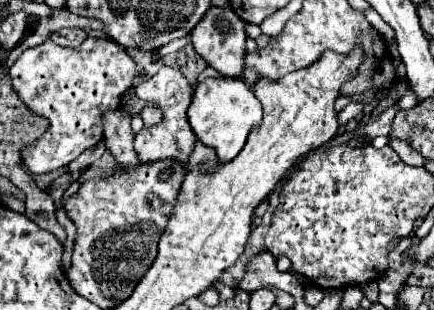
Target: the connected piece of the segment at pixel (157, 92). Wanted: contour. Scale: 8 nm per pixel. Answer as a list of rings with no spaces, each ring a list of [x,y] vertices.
[[[162,66],[154,78],[148,78],[136,86],[136,96],[142,100],[156,102],[158,108],[164,112],[162,124],[158,124],[154,128],[142,128],[140,132],[134,134],[134,150],[138,154],[138,160],[142,164],[152,164],[158,160],[172,158],[176,162],[186,162],[186,166],[188,166],[188,156],[196,144],[196,136],[192,134],[192,128],[186,120],[186,110],[192,100],[192,88],[190,88],[188,80],[174,68]]]

